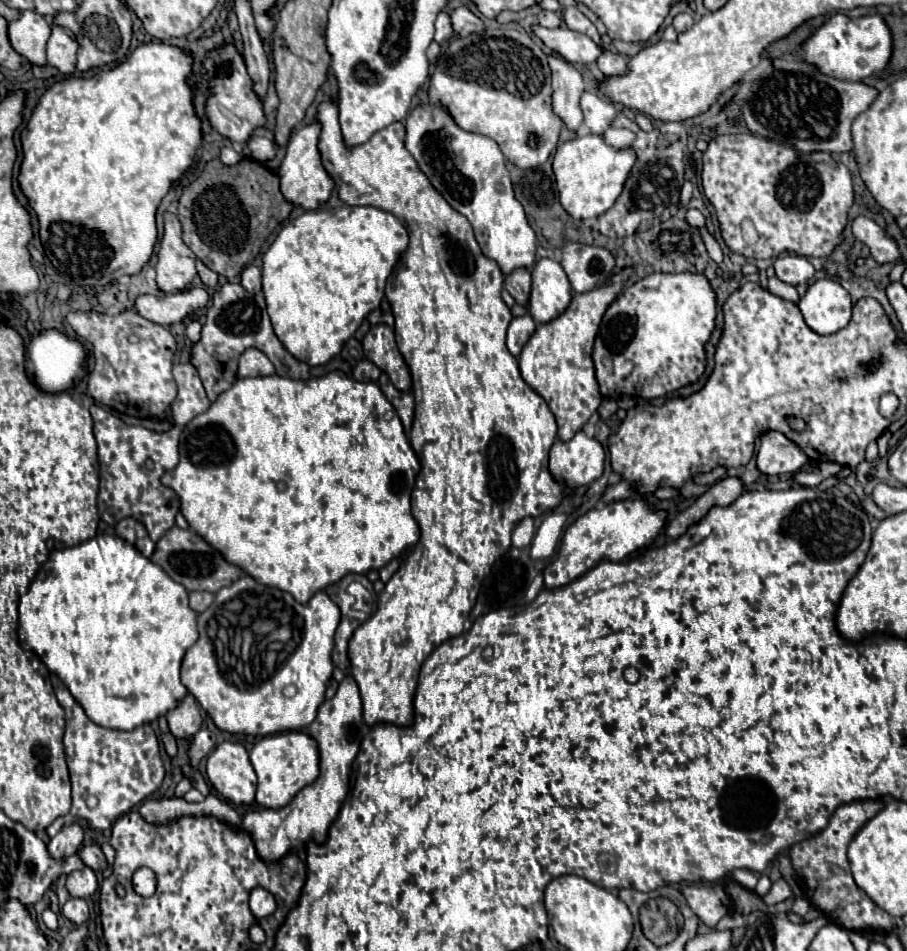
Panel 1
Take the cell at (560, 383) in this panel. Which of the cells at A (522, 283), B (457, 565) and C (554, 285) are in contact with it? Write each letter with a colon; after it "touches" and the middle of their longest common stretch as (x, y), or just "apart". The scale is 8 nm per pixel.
A: apart
B: touches (538, 395)
C: touches (560, 314)

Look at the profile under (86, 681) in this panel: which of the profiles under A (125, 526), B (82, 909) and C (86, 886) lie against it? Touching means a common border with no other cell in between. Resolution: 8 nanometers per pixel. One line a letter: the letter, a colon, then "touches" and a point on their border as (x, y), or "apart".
A: touches (131, 543)
B: apart
C: apart

